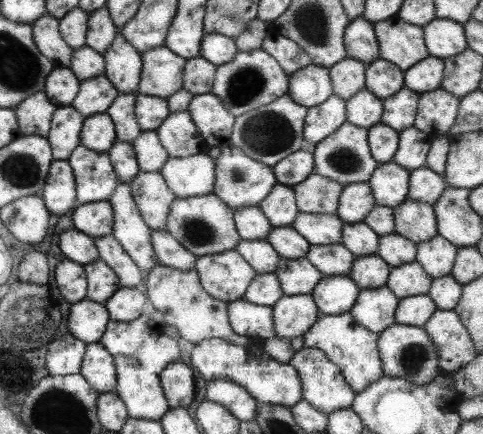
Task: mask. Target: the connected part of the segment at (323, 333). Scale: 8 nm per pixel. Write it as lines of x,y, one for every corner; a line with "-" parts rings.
349,312
331,316
320,314
306,333
301,335
301,339
303,348
318,349
325,354
354,393
366,389
368,384
383,376
377,351
378,334
358,325

